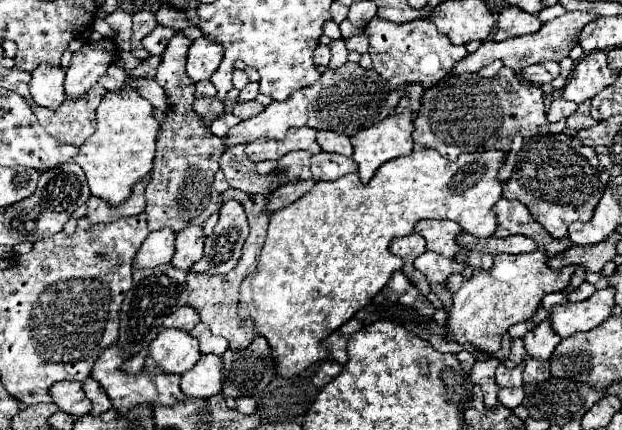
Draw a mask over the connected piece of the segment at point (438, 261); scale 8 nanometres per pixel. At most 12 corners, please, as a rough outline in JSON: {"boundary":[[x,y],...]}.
{"boundary":[[425,251],[415,267],[427,277],[445,311],[453,305],[447,277],[453,273],[469,277],[469,265]]}

